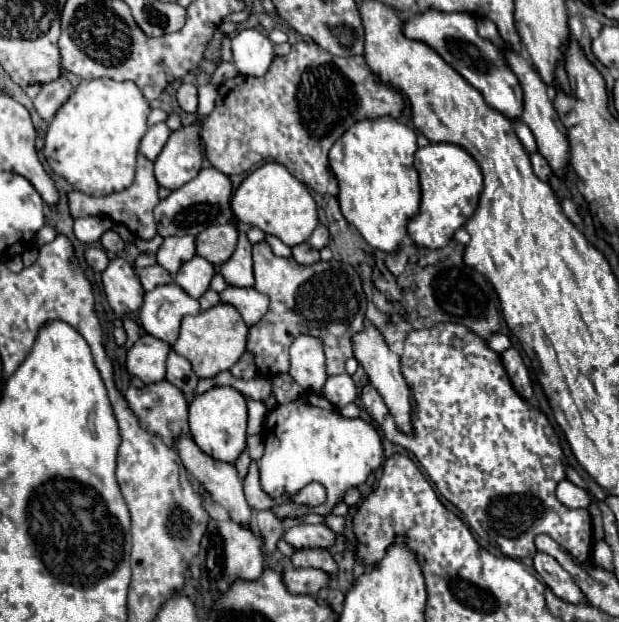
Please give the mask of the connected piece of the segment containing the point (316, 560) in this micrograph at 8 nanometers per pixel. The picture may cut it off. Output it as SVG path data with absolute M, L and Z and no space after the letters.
M297 549L293 553L293 557L291 557L291 563L293 563L293 567L313 567L313 569L321 569L331 579L335 579L337 573L339 573L339 567L337 567L335 559L325 549Z

